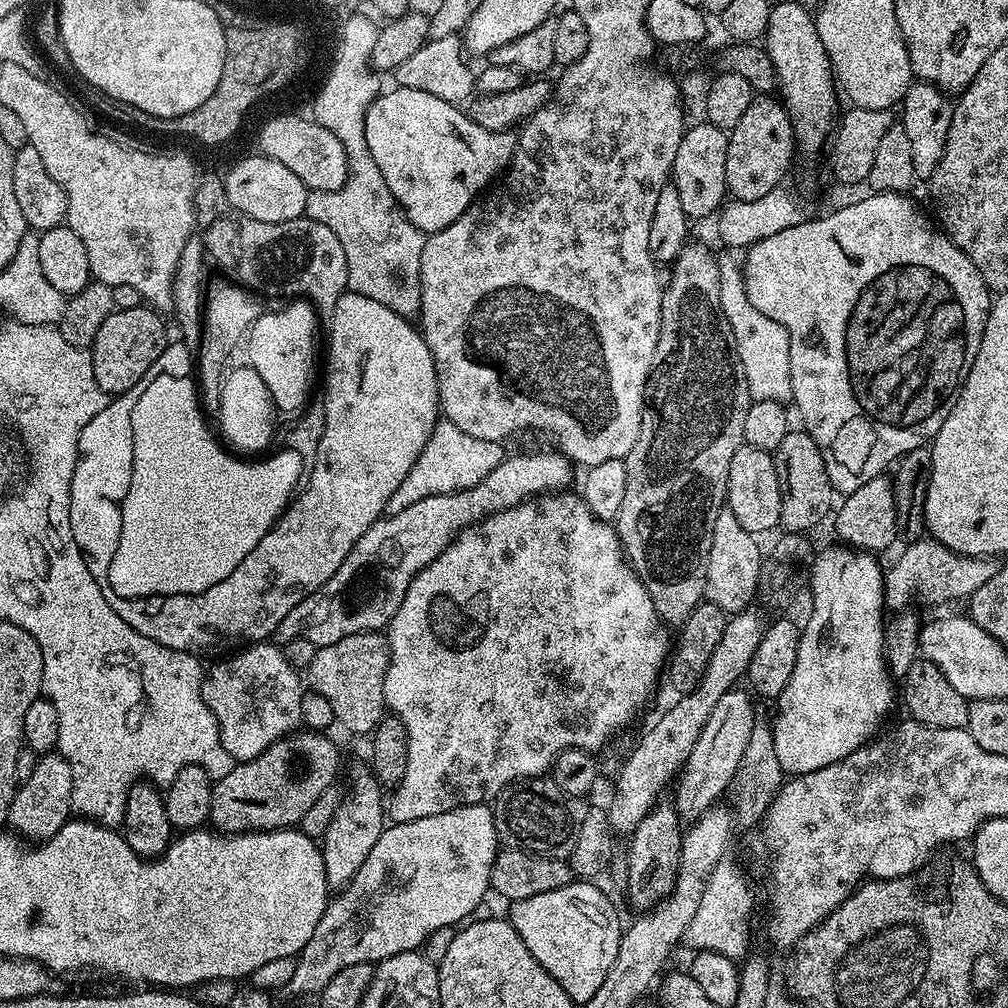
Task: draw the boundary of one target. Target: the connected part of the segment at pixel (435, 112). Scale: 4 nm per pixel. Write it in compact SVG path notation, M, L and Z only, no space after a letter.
M399 86L393 89L393 92L381 91L368 108L364 118L366 146L370 150L370 158L374 158L374 166L378 166L382 178L386 178L390 194L394 194L394 198L404 209L404 217L419 232L431 234L454 223L493 183L491 180L496 175L497 179L507 169L516 153L518 136L512 130L486 130L470 120L467 111L442 98L434 98L434 94L426 94L426 90Z

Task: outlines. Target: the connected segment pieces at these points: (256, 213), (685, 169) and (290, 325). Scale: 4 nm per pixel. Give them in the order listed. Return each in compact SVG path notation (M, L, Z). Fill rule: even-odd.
M263 154L248 156L240 160L222 176L222 187L229 204L239 215L248 216L258 222L290 222L299 220L306 213L309 188L282 162Z
M707 122L696 124L685 131L674 158L670 173L671 183L678 190L678 199L682 201L682 210L689 218L708 216L725 203L728 187L726 186L726 146L728 132Z
M298 302L274 312L261 313L248 332L247 361L264 380L275 409L281 413L299 411L309 397L316 346L314 314L315 309L309 303Z

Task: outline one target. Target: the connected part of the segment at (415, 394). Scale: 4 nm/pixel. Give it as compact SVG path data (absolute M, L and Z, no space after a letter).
M351 290L345 291L343 296L336 299L336 305L329 320L332 321L328 324L328 377L324 380L324 391L322 391L325 402L325 432L322 434L318 446L317 460L310 469L312 477L309 480L307 477L303 481L302 487L295 493L294 499L269 532L264 535L260 544L260 564L258 564L260 574L266 580L270 580L276 586L276 590L280 594L284 594L288 598L288 602L294 606L298 606L298 602L302 602L302 598L310 595L314 589L322 587L336 573L338 566L342 566L346 554L350 554L350 550L358 542L358 538L362 538L362 534L366 534L369 526L385 515L384 507L386 502L390 502L390 494L394 494L394 490L398 490L398 486L402 486L402 478L406 478L410 466L414 466L422 446L426 446L432 433L432 427L436 424L438 413L441 411L440 387L436 381L434 358L415 323L409 322L394 310L382 306L382 302L374 302L374 298L366 298Z

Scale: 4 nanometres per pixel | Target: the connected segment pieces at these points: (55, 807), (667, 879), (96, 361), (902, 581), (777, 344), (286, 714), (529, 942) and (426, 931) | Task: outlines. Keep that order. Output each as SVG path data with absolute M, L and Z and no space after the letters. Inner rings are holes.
M44 754L37 759L36 768L30 778L17 787L12 799L10 824L25 841L43 842L49 840L62 826L68 823L72 810L72 775L70 766L59 754Z
M657 802L642 818L635 831L630 834L628 844L628 900L636 908L652 910L665 900L676 885L676 871L680 865L680 842L682 839L682 822L671 803Z
M148 306L130 310L118 308L109 314L106 322L102 322L92 343L90 355L94 378L109 397L121 396L126 390L137 387L148 376L150 366L154 366L158 354L162 354L162 350L170 343L170 336L164 329L160 316L159 311Z
M921 538L911 541L905 545L904 552L888 566L884 576L884 598L885 605L893 611L907 609L911 604L912 595L930 603L942 604L948 600L958 600L960 598L970 598L978 588L985 585L984 580L980 580L980 564L985 564L987 557L958 556L949 548L942 546L936 540L931 538Z
M725 267L720 273L720 305L724 316L730 322L730 330L736 339L736 349L746 374L748 393L753 400L776 400L787 405L792 398L790 382L790 350L792 339L786 330L774 318L766 318L762 310L754 310L750 298L746 298L744 273L739 267Z
M256 642L240 651L244 652L230 657L229 660L218 661L209 672L207 669L200 681L202 698L220 727L220 741L237 762L258 758L258 754L262 754L262 750L269 748L273 742L297 731L301 723L302 695L301 673L292 668L290 662L286 662L283 651L275 643Z
M573 882L565 888L534 894L534 898L517 900L511 905L510 919L514 930L526 942L526 950L566 990L577 1006L594 998L598 986L606 982L614 958L618 958L622 923L614 905L592 882Z
M487 803L464 804L460 808L446 810L446 814L430 814L430 818L418 818L414 822L392 824L385 827L382 838L378 838L378 843L374 846L374 850L370 850L370 858L366 858L366 862L362 862L362 868L358 870L358 874L354 874L354 878L349 882L348 887L329 899L322 918L318 918L318 926L314 926L314 934L310 934L310 942L306 942L306 946L296 958L297 966L294 970L294 976L288 982L286 992L289 992L292 996L306 996L310 992L318 994L324 988L326 982L330 982L330 978L334 978L334 974L338 974L338 970L346 970L346 966L354 966L355 964L375 965L377 962L390 958L394 954L415 952L421 947L420 943L427 936L434 935L439 928L448 928L451 924L457 923L456 925L459 925L461 922L467 921L473 915L471 912L483 902L484 895L489 895L490 892L492 867L496 861L496 853L498 851L496 828L498 832L497 817Z

